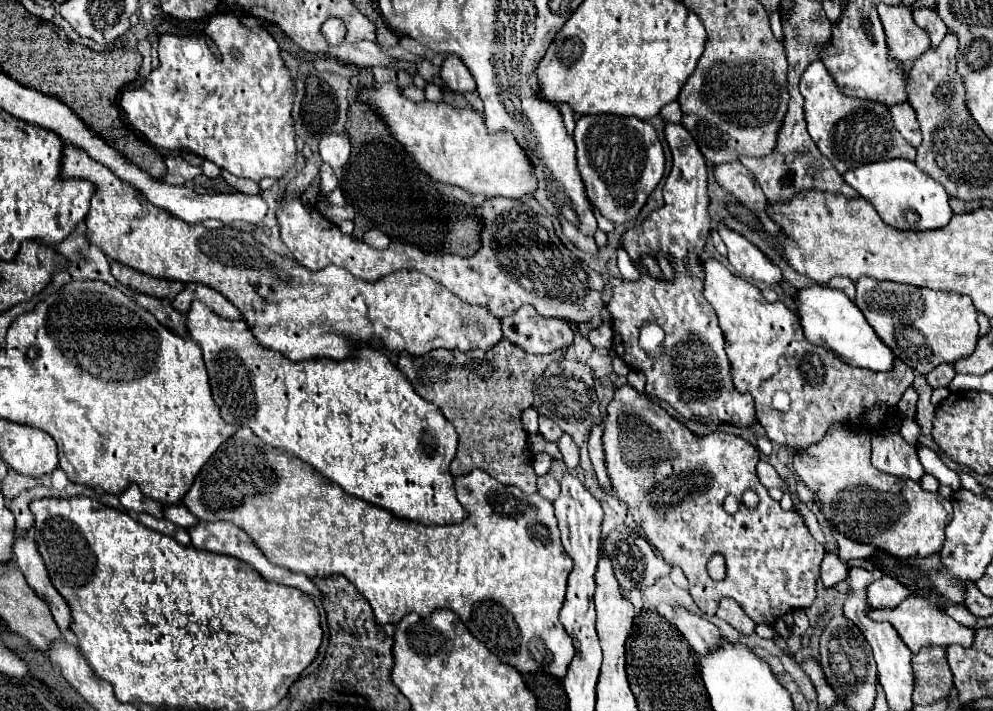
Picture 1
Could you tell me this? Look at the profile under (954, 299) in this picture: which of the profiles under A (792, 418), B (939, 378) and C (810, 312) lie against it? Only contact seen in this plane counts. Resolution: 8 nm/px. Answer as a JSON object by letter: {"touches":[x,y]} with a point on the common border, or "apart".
{"A":{"touches":[905,364]},"B":{"touches":[939,365]},"C":{"touches":[874,330]}}

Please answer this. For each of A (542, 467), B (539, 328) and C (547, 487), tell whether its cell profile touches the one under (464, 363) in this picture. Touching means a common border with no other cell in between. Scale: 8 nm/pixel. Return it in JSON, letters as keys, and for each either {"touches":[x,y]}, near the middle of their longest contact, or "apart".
{"A":{"touches":[533,466]},"B":{"touches":[531,353]},"C":{"touches":[536,484]}}

